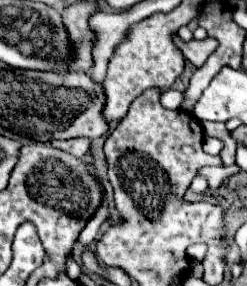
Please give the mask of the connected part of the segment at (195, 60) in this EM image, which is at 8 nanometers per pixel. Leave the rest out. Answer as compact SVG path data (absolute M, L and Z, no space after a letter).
M174 35L174 39L176 39L176 47L184 53L184 57L192 63L192 65L196 65L196 67L202 67L204 63L206 63L206 59L214 53L214 49L218 47L218 41L216 39L212 39L212 37L206 37L206 39L202 39L202 41L196 41L196 39L192 39L192 41L182 41L178 35Z

